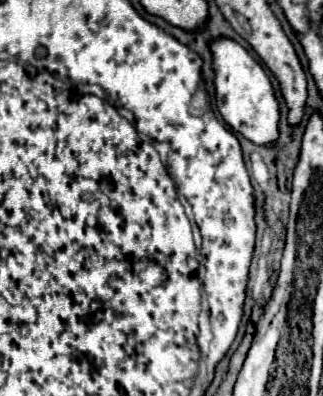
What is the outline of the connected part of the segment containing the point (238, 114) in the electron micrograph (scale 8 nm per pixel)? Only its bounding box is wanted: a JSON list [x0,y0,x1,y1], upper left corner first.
[211,38,281,146]

